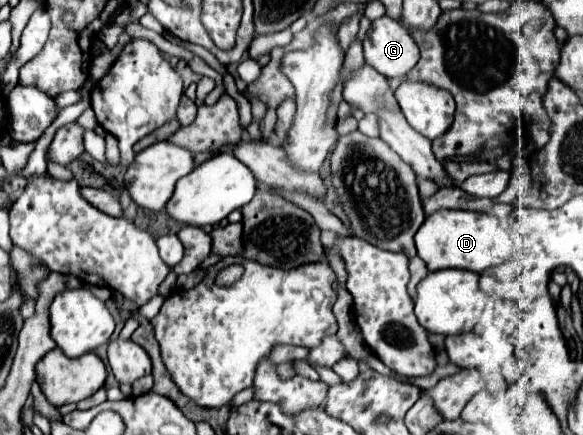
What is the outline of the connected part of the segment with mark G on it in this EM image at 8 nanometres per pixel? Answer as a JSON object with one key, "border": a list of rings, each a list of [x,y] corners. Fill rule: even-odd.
{"border":[[[381,16],[373,20],[363,40],[363,56],[385,78],[405,78],[419,60],[419,48],[397,20]]]}

